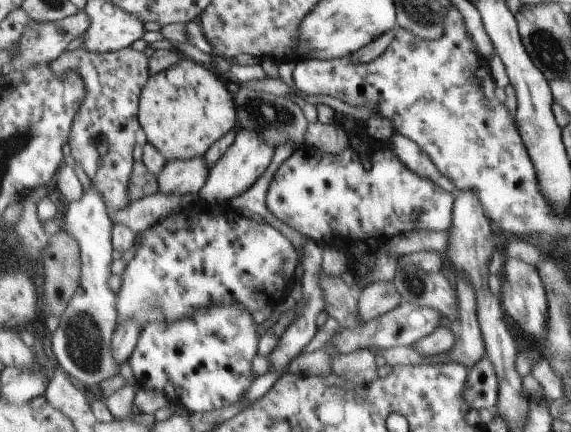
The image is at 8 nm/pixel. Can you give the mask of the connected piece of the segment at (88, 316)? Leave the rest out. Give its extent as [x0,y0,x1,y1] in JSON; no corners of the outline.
[52,183,119,393]

